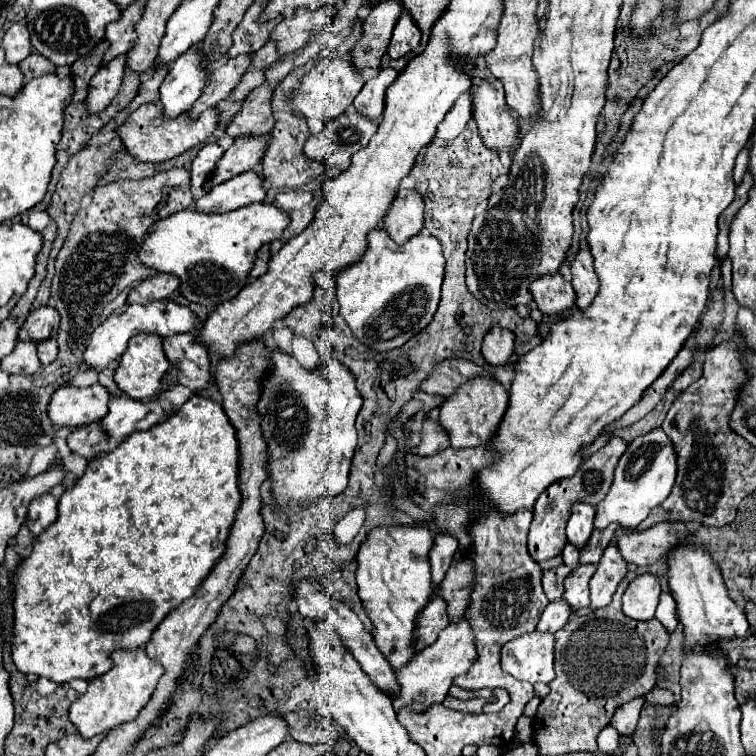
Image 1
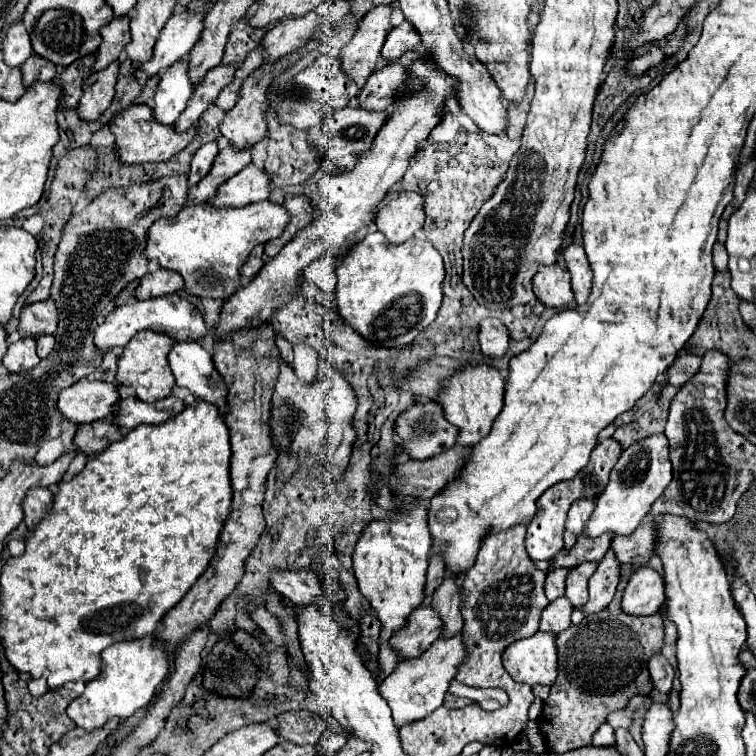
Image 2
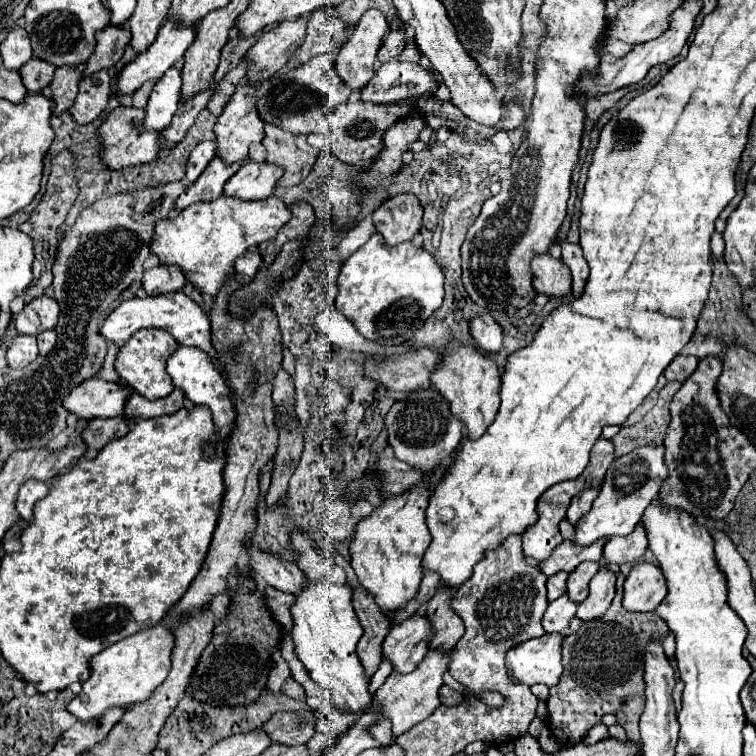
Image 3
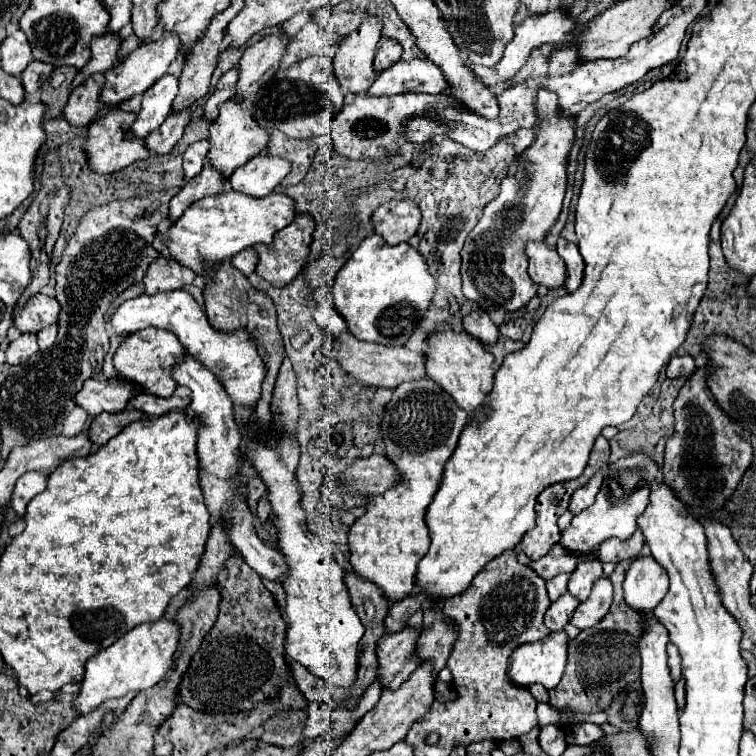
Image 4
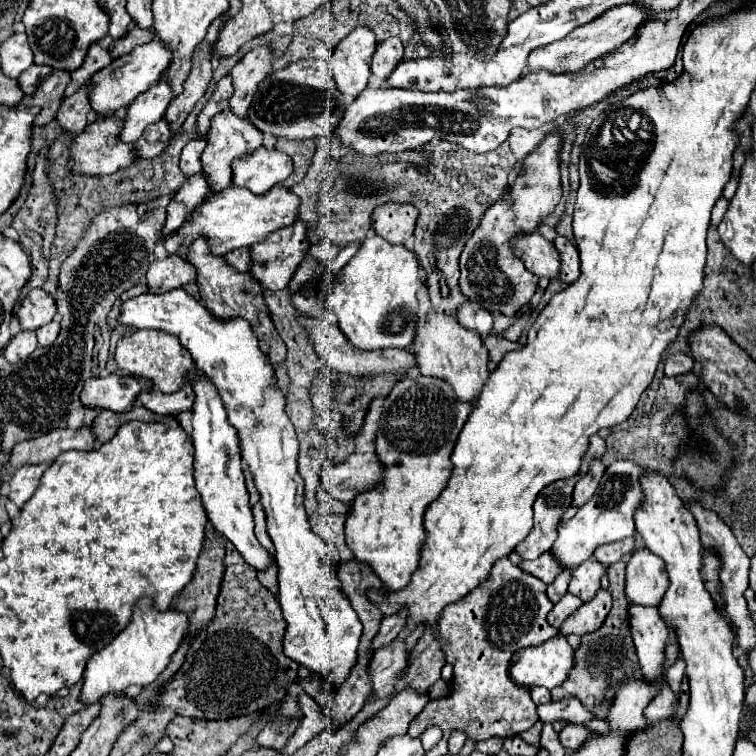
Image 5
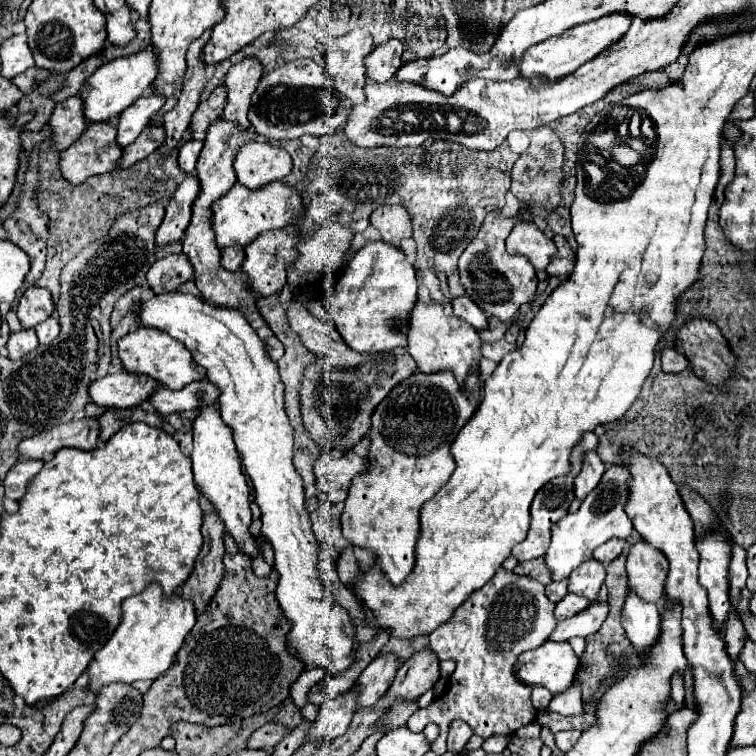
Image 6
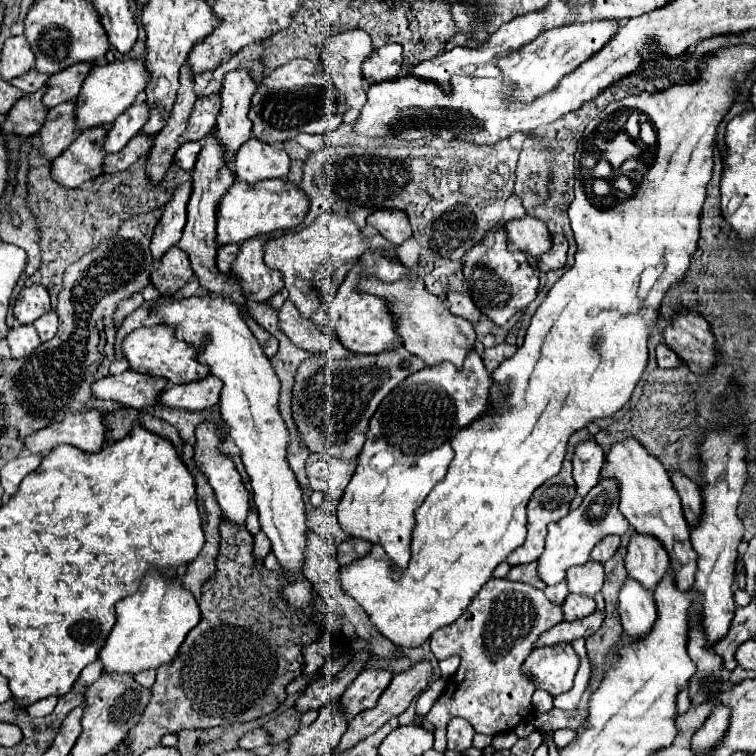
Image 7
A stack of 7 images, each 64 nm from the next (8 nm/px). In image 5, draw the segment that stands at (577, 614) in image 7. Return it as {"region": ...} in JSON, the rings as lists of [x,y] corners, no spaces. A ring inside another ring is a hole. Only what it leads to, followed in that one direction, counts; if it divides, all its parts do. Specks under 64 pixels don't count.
{"region":[[[566,594],[560,602],[554,604],[552,612],[548,614],[548,622],[550,622],[554,628],[560,628],[560,624],[562,624],[574,610],[578,610],[582,604],[584,604],[584,602],[582,602],[578,596]]]}

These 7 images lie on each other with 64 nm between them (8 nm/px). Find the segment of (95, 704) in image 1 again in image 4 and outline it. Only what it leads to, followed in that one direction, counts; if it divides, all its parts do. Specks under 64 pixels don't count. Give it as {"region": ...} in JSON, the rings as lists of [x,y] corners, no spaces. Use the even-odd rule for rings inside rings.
{"region":[[[160,618],[156,622],[142,622],[116,640],[112,646],[100,650],[86,662],[86,674],[80,684],[80,694],[74,702],[80,714],[92,712],[98,704],[110,698],[128,694],[130,690],[146,690],[154,686],[172,666],[172,656],[176,652],[180,638],[180,624],[176,620]]]}

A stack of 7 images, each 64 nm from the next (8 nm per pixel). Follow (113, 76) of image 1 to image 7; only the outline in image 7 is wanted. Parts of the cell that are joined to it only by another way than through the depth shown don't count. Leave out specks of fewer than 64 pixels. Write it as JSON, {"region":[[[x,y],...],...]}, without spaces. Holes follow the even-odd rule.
{"region":[[[74,102],[60,104],[52,110],[48,110],[48,118],[44,126],[40,128],[40,156],[48,162],[52,162],[56,156],[60,156],[76,138],[76,118],[72,116]]]}

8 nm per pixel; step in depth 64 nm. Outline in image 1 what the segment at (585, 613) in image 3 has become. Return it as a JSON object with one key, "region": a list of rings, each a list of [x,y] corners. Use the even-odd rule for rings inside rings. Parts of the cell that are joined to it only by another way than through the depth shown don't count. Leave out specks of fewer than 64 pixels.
{"region":[[[612,542],[602,560],[598,562],[598,570],[590,578],[590,610],[604,608],[610,604],[612,594],[616,592],[616,586],[622,582],[626,576],[626,562],[620,556],[616,544]]]}

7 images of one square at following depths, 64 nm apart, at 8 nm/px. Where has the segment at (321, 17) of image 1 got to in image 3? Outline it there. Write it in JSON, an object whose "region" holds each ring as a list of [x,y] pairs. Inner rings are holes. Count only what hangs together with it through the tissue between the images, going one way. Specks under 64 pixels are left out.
{"region":[[[286,20],[280,22],[274,30],[260,36],[260,40],[244,54],[248,62],[248,84],[258,84],[268,80],[274,72],[278,72],[292,52],[304,42],[306,20]]]}

